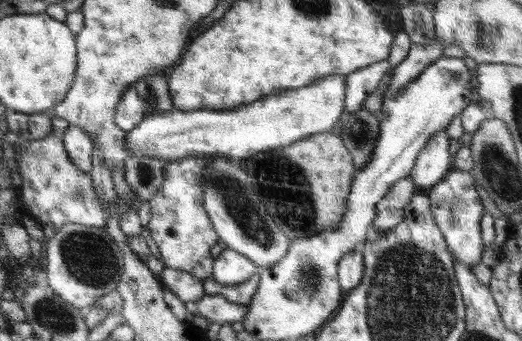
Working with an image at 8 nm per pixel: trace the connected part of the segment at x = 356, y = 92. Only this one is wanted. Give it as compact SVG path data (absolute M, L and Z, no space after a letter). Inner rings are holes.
M384 59L345 75L346 112L349 113L364 108L362 102L364 102L364 100L378 88L380 80L386 76L386 71L389 68L390 62L388 59Z

